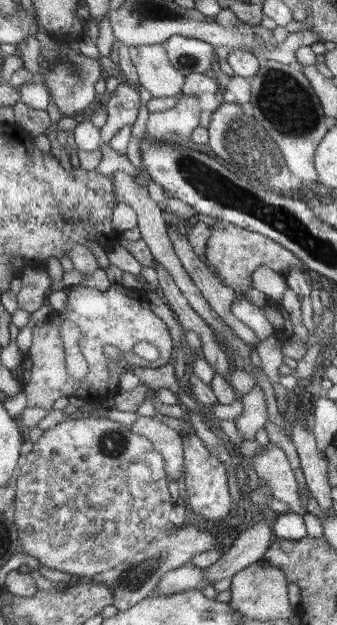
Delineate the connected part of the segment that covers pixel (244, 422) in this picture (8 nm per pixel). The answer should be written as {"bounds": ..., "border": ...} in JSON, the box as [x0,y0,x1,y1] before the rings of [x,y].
{"bounds":[234,386,267,441],"border":[[[254,386],[250,393],[240,396],[243,409],[240,415],[234,419],[235,428],[242,434],[243,441],[254,441],[254,433],[260,430],[267,421],[266,417],[266,401],[264,401],[264,393],[260,392],[259,386]]]}

